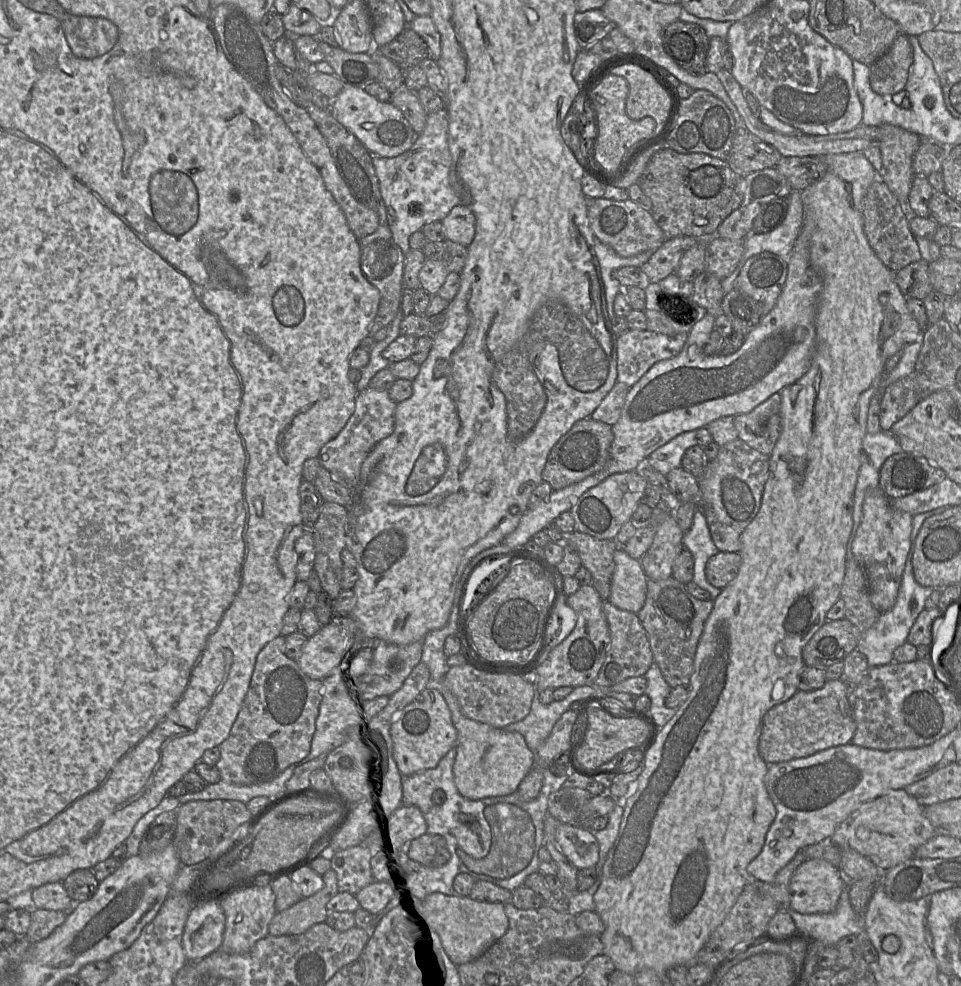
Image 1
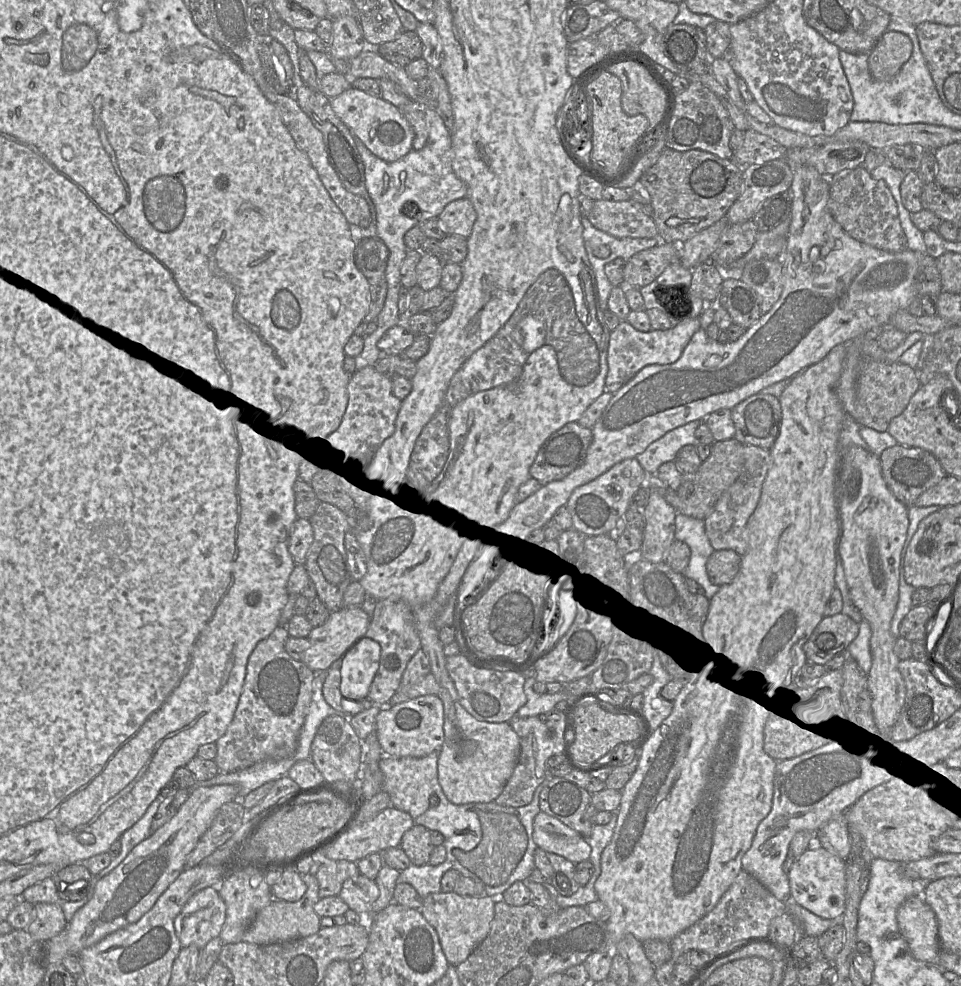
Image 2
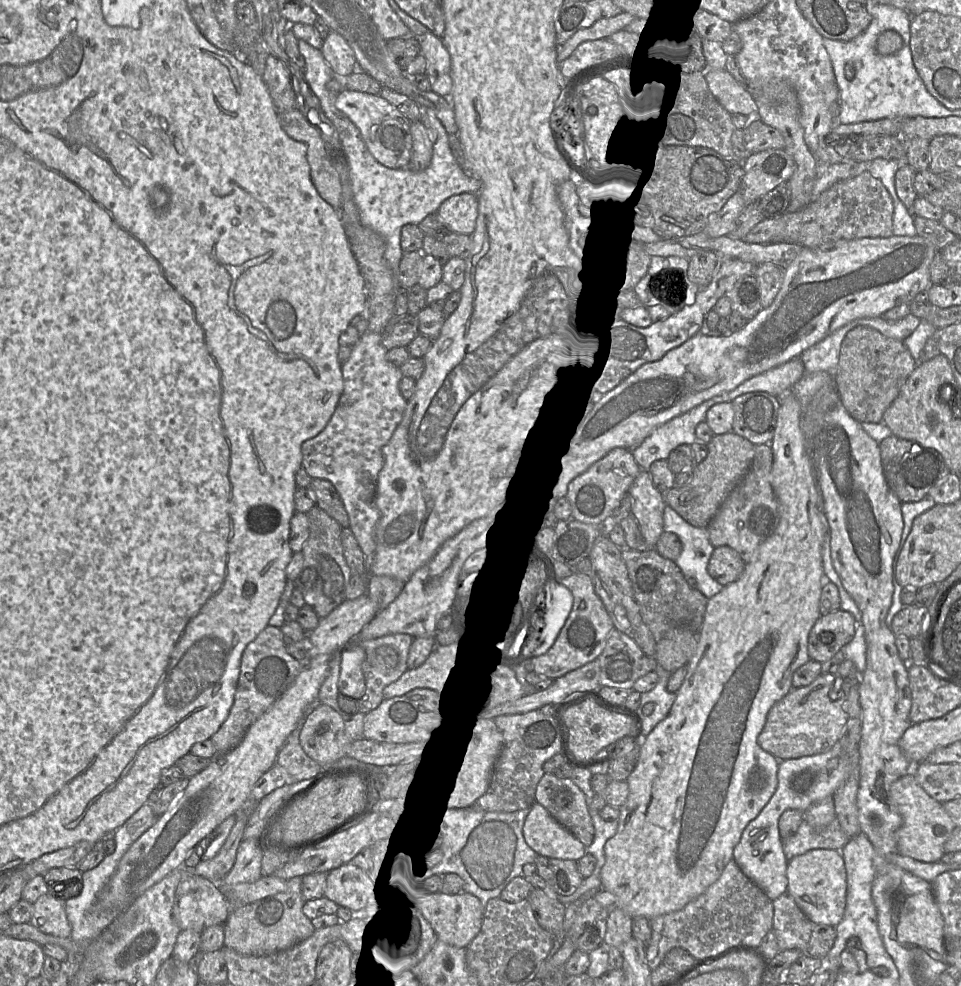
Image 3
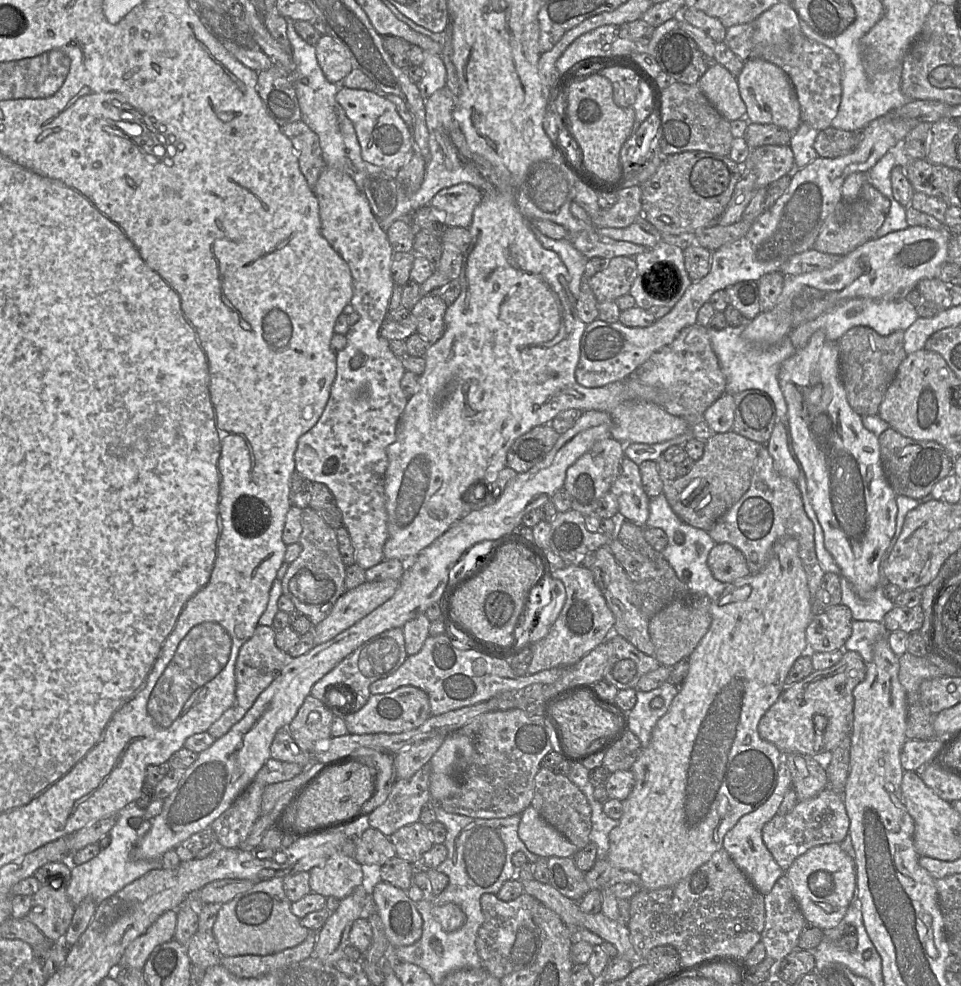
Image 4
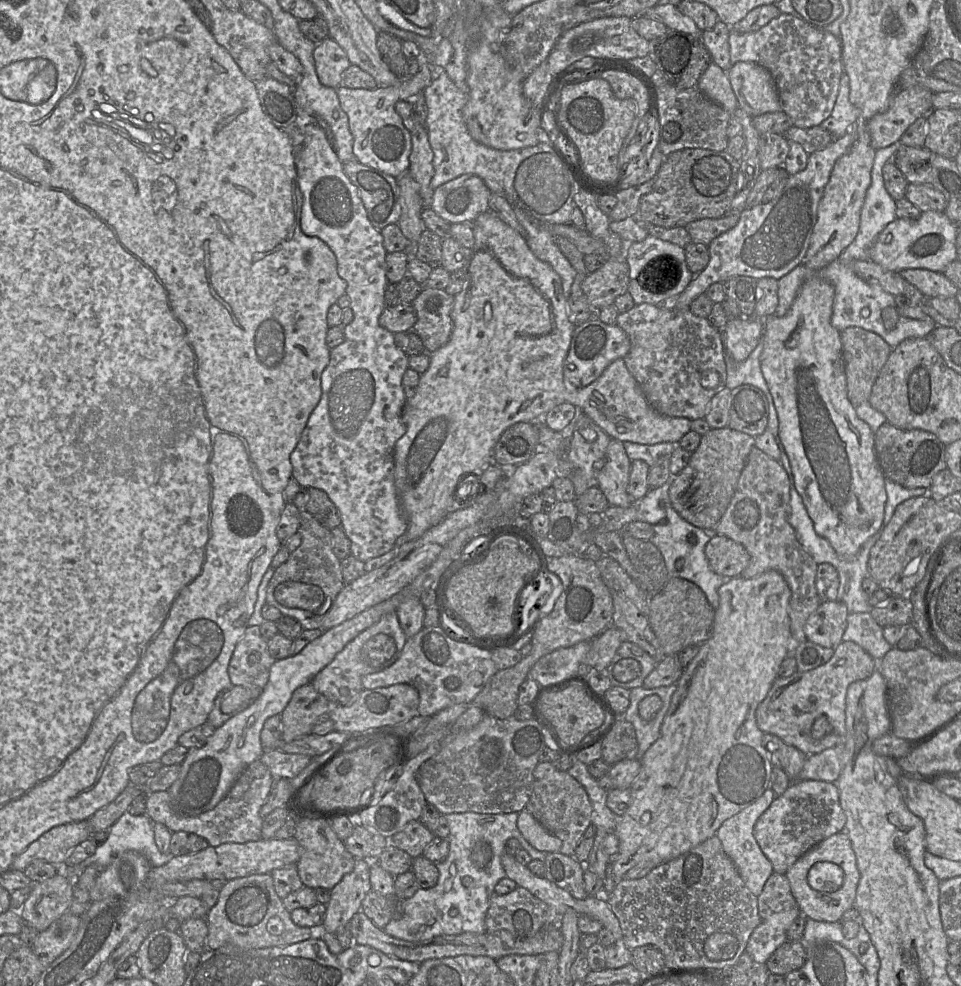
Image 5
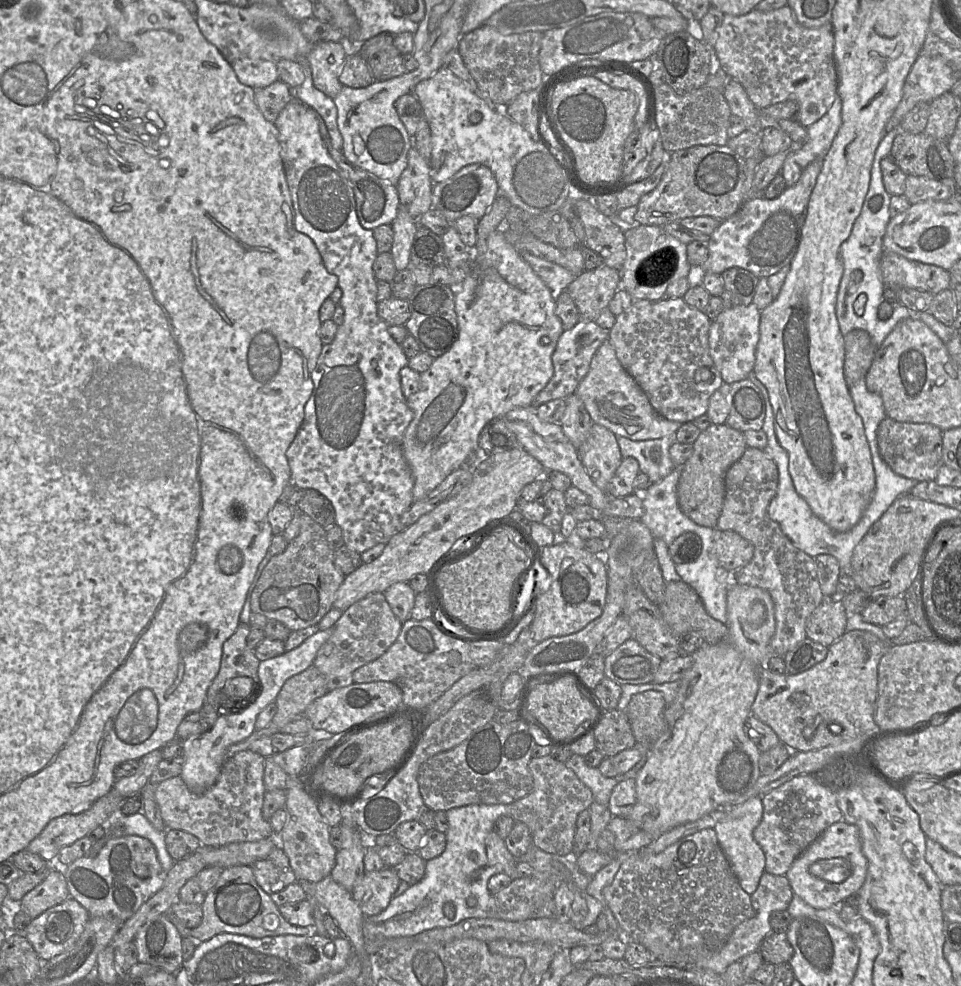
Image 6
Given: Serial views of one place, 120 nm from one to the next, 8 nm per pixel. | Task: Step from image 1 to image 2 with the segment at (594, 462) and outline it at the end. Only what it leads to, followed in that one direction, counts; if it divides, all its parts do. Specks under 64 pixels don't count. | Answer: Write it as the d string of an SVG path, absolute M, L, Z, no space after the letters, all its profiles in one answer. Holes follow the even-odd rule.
M569 422L552 433L530 467L531 477L542 485L561 480L581 466L593 440L592 429Z

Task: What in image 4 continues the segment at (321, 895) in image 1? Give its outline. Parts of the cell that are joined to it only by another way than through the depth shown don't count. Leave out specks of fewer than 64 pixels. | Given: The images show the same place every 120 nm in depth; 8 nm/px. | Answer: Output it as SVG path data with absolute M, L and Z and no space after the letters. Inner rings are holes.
M283 878L260 880L231 901L220 904L212 928L222 956L267 955L292 948L303 942L310 933L291 910Z

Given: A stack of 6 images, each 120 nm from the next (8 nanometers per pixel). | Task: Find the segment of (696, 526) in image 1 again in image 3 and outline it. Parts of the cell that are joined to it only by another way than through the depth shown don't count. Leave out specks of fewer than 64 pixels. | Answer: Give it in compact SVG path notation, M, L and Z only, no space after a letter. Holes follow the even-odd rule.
M668 505L663 512L663 529L678 535L682 542L682 552L675 564L685 578L695 578L696 589L707 599L720 592L723 585L714 580L707 571L709 559L715 548L708 539L707 529L690 525Z

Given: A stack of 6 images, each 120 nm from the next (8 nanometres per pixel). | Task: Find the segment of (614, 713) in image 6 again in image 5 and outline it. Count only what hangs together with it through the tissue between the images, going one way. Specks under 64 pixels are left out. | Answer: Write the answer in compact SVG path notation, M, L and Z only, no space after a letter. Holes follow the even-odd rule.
M620 716L601 742L602 759L610 766L625 759L637 758L638 743L633 725Z

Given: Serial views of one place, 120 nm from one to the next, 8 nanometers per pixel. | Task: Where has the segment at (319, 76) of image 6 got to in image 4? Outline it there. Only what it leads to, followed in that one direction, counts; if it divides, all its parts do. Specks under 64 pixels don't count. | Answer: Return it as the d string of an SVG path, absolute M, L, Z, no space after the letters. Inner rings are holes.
M322 35L316 47L318 63L326 79L339 84L353 70L343 46L329 35Z

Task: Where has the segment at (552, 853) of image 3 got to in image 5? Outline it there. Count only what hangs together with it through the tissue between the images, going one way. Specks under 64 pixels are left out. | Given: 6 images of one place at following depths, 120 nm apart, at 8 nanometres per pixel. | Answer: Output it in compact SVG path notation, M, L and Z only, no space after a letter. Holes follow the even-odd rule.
M526 810L518 813L517 827L522 836L537 850L558 853L562 841L545 829L532 814Z

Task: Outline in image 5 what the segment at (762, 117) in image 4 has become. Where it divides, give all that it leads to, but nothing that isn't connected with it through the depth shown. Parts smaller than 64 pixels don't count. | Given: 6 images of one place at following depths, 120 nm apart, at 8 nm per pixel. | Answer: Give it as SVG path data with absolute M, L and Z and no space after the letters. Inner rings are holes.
M738 62L727 71L739 108L752 117L782 111L770 72L752 62Z

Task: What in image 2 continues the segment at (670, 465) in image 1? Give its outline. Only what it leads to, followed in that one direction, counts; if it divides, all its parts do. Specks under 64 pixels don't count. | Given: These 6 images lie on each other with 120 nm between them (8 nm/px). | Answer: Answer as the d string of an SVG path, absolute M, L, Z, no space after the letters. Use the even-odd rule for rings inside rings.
M695 420L679 426L658 440L652 442L644 452L635 458L647 475L655 475L660 465L674 461L677 452L685 445L699 444L695 437L696 428L704 421Z

